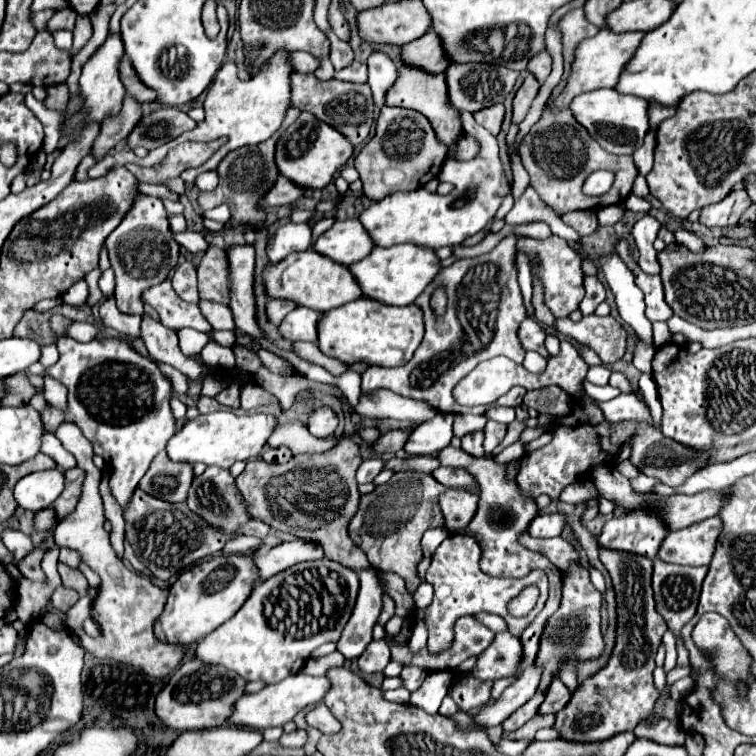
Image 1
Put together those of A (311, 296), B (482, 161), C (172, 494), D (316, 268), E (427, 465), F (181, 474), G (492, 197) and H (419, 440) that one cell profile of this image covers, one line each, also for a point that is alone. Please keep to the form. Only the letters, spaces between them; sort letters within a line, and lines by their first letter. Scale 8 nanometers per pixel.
A D
B G
C F
E
H

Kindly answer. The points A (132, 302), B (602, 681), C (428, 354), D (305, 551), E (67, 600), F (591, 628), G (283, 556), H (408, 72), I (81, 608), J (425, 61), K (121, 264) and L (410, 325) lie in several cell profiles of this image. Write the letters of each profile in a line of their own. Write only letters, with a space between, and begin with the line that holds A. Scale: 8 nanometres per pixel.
A K
B
C
D G
E
F
H
I
J
L

